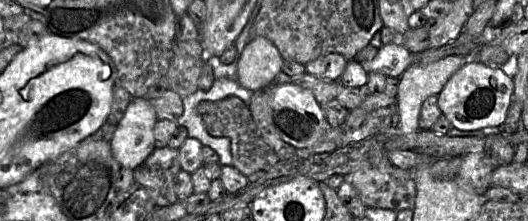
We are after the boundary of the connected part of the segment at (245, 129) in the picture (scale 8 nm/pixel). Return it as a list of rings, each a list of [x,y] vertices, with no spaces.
[[[236,96],[216,101],[201,101],[197,106],[207,132],[214,137],[230,140],[232,166],[248,177],[256,171],[268,171],[278,161],[274,150],[261,136],[248,105]]]

